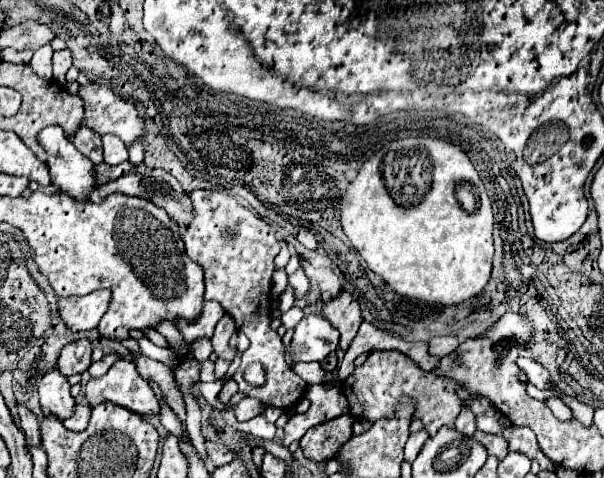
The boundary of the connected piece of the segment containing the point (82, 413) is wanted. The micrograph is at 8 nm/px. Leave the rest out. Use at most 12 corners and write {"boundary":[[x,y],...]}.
{"boundary":[[77,402],[75,414],[65,420],[65,428],[83,432],[91,406]]}

